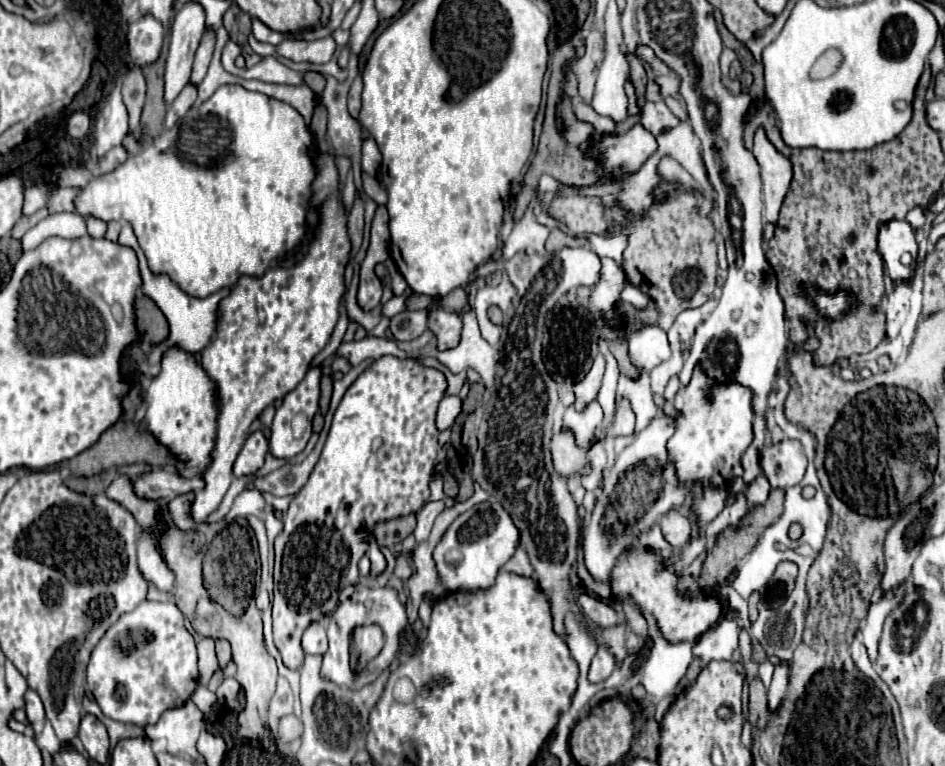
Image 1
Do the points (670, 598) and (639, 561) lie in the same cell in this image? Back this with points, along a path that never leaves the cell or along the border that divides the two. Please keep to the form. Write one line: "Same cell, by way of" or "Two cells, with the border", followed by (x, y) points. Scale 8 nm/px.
Same cell, by way of (668, 598)

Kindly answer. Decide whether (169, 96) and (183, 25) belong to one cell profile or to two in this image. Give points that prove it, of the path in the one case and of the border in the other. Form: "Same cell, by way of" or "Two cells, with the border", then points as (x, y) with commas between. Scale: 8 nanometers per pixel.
Same cell, by way of (174, 60)

